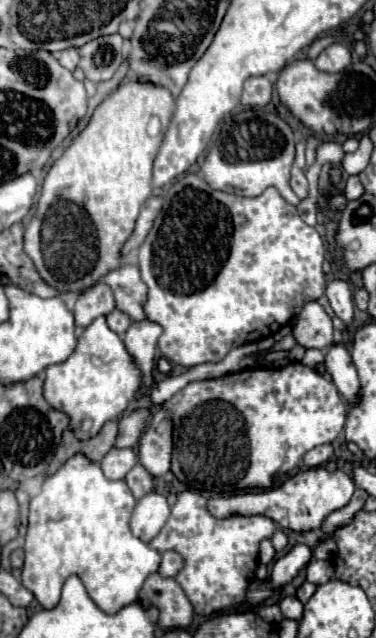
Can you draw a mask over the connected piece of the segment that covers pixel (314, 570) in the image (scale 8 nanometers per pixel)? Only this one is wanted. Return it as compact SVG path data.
M310 561L308 569L306 569L306 579L314 585L324 585L332 579L334 575L334 567L330 561Z

